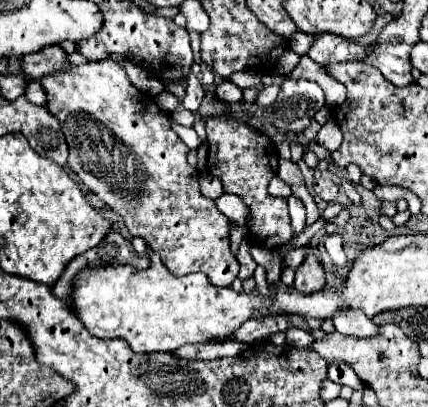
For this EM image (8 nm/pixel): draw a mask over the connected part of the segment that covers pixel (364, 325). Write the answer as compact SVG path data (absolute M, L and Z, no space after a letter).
M349 309L345 313L341 311L341 315L335 315L331 321L341 335L371 337L377 331L377 325L367 315L363 315L363 311L359 309Z

